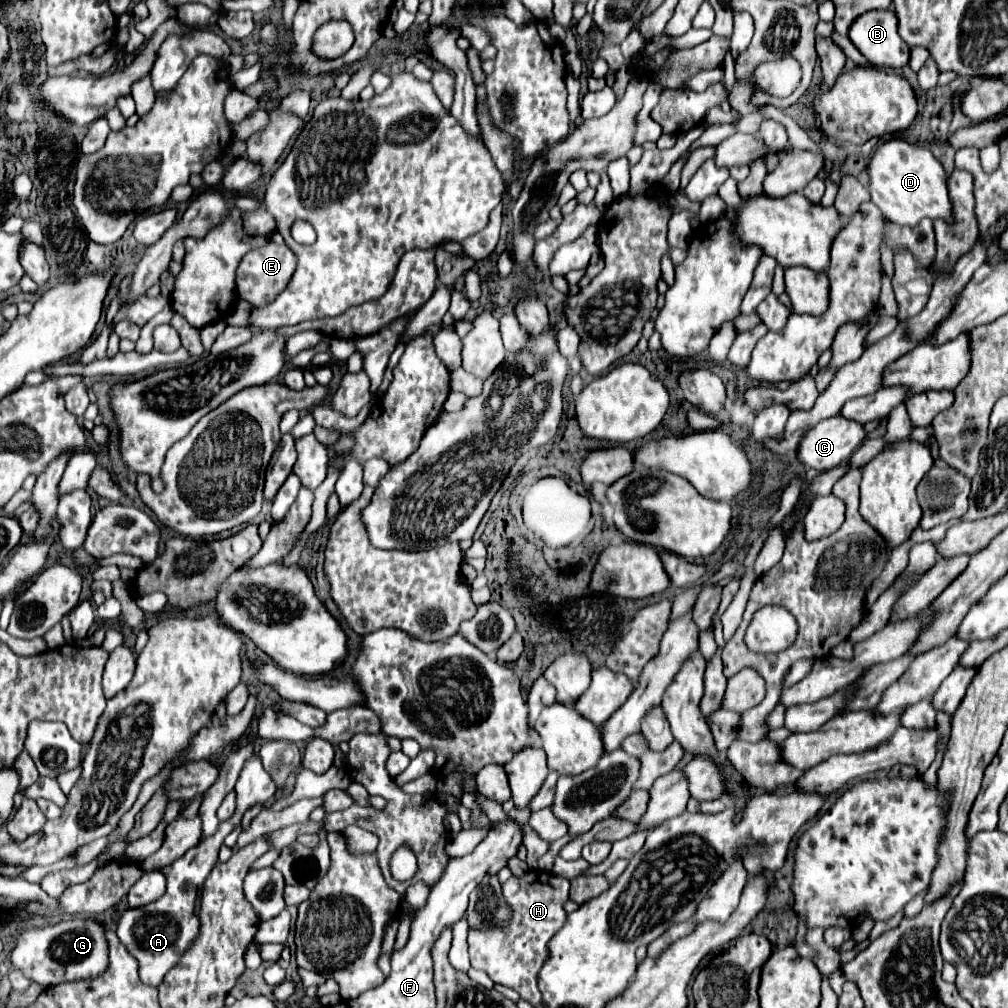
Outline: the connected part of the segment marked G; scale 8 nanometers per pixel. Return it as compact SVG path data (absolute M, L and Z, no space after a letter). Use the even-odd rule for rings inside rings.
M72 916L72 918L62 918L56 924L44 926L44 928L32 928L22 932L22 936L18 938L16 948L10 954L10 962L32 982L40 984L42 988L48 986L56 986L60 982L66 980L80 980L80 978L94 978L96 974L102 974L108 966L108 944L104 944L104 928L102 924L98 924L96 920L88 918L84 920L84 916Z

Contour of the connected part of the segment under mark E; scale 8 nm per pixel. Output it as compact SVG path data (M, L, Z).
M268 242L256 250L250 250L236 270L236 292L240 298L248 300L254 306L266 306L268 298L276 298L290 282L296 270L296 254L286 244Z

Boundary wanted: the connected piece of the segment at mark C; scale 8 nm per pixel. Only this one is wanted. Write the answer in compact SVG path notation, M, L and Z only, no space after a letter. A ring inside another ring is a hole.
M834 416L818 422L804 434L798 446L798 462L818 472L840 466L862 444L864 428L852 420Z

